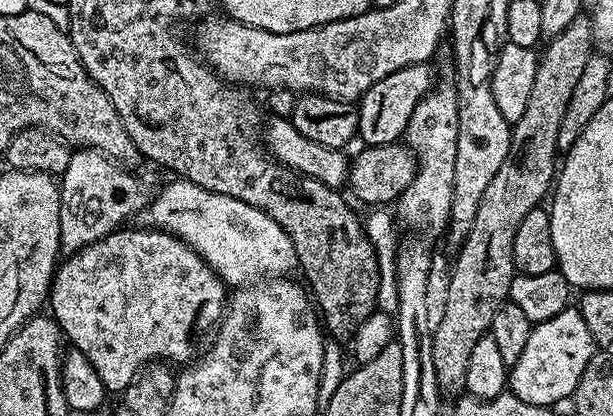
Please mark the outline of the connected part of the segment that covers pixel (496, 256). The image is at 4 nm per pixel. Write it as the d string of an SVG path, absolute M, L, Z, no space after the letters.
M581 17L573 21L555 38L547 42L548 48L545 49L544 55L539 56L536 64L536 72L534 73L534 89L530 89L530 101L526 101L526 113L522 113L522 117L518 117L518 121L512 124L512 140L510 141L510 153L506 157L506 161L502 161L502 169L498 169L498 174L490 180L490 186L486 189L486 193L482 193L482 205L478 205L478 213L474 217L474 226L470 229L470 233L463 246L458 249L456 263L451 266L451 277L449 285L449 300L446 303L446 313L442 318L441 324L438 325L432 333L432 348L434 349L434 369L438 373L438 381L440 382L441 392L452 394L452 397L459 396L464 391L466 385L466 369L470 365L470 353L474 350L474 345L478 345L478 341L482 336L489 334L494 321L494 313L498 313L498 309L503 303L509 302L508 294L510 293L510 281L514 281L517 269L514 265L514 236L518 234L518 225L522 225L522 221L526 217L526 213L530 213L530 209L541 206L549 198L550 192L554 187L554 180L558 175L558 129L562 129L562 117L566 113L566 105L570 105L570 97L574 97L574 88L578 86L578 77L582 77L582 69L586 69L586 61L590 61L594 54L594 40L592 37L592 20L588 17Z

